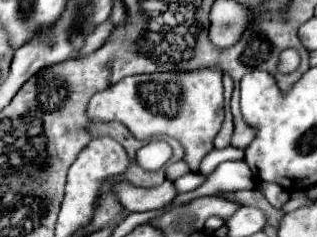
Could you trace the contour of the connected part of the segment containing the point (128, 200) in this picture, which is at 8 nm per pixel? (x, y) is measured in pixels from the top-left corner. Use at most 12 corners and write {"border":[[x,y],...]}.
{"border":[[122,180],[112,190],[128,212],[164,208],[178,194],[170,180],[140,188]]}

